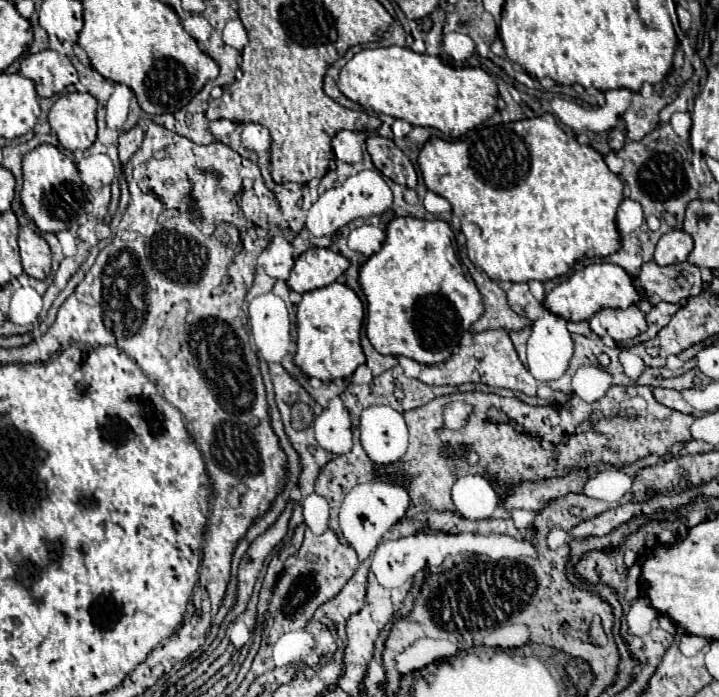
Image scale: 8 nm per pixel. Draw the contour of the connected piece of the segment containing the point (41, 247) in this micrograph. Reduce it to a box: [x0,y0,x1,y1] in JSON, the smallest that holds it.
[20,228,52,280]

